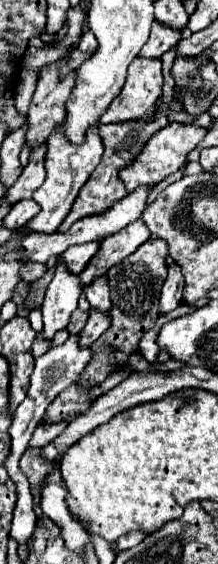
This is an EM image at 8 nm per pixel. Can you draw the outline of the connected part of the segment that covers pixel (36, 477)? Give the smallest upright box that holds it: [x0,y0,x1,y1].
[21,447,53,503]

